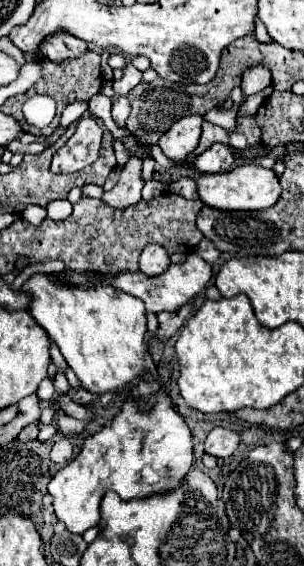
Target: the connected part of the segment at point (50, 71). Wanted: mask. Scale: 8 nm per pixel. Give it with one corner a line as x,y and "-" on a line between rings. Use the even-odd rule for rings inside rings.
87,50
85,54
81,54
81,58
71,58
69,62
41,60
43,76
33,84
33,88
27,94
47,94
51,98
57,98
57,116
59,116
67,104
71,104
75,100
87,102
91,96
95,96
101,90
103,78
101,78
99,60
101,60
101,56
95,50

